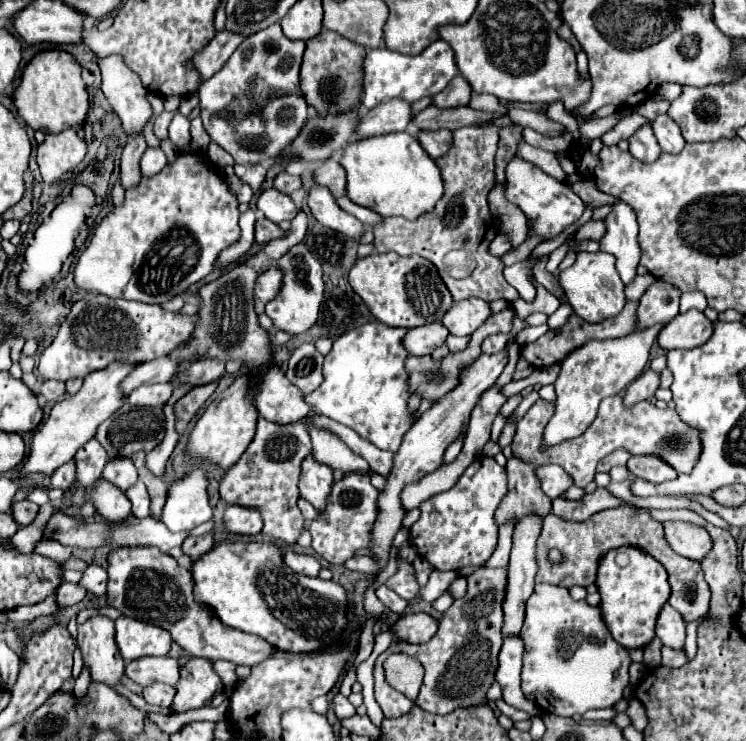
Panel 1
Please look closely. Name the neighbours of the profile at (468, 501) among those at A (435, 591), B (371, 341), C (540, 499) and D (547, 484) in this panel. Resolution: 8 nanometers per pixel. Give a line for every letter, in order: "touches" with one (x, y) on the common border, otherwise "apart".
A: touches (445, 571)
B: apart
C: touches (502, 498)
D: apart

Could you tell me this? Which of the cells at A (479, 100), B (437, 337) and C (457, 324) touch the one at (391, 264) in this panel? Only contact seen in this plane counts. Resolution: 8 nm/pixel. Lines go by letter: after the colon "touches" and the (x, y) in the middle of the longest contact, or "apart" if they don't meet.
A: apart
B: touches (424, 324)
C: touches (447, 312)

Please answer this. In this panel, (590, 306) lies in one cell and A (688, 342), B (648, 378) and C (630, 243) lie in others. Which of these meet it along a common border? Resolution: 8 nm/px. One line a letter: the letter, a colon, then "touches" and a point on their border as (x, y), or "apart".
A: apart
B: apart
C: touches (614, 265)

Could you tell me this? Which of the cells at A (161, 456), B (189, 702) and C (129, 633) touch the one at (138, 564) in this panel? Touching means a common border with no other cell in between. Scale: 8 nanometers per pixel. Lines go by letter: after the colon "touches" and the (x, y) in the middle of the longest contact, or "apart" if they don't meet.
A: apart
B: touches (201, 658)
C: touches (150, 623)

